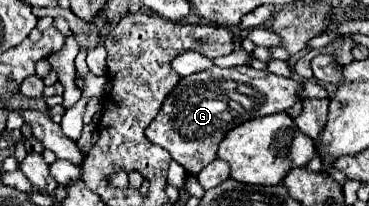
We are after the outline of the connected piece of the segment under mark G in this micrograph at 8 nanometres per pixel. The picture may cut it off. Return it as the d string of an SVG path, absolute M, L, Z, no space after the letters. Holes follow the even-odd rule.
M212 66L210 70L182 78L174 86L170 96L166 96L158 116L146 128L146 138L166 148L172 160L178 162L188 176L196 176L208 162L216 158L218 144L232 128L258 116L286 112L302 100L302 92L304 86L300 80L276 76L268 70L254 70L252 66ZM228 90L232 90L232 112L224 110L222 106L228 102Z

